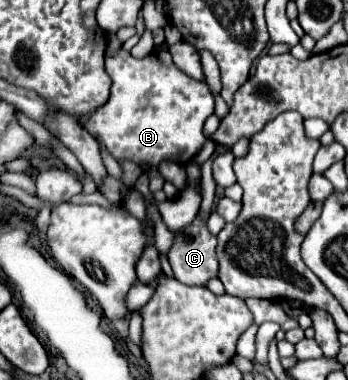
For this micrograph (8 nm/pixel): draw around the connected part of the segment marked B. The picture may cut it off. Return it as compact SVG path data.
M109 34L105 48L105 70L113 80L109 100L97 108L85 122L85 130L105 146L117 160L129 160L137 166L157 168L163 160L185 164L205 144L203 124L215 112L215 98L205 82L197 82L181 72L169 52L151 52L145 58L133 58Z

